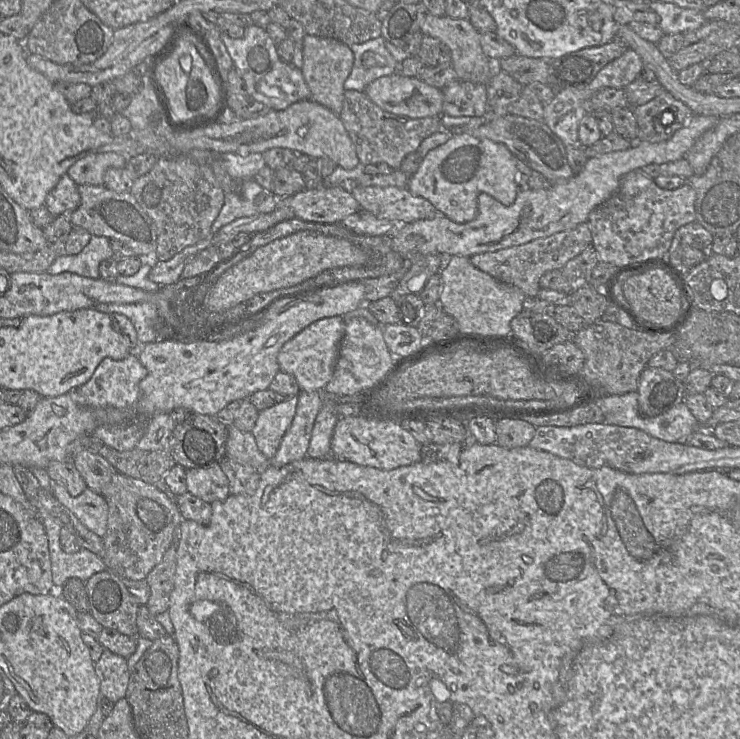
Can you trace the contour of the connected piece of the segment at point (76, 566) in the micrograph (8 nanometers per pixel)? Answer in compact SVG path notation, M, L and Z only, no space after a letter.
M38 513L38 517L48 539L54 588L61 588L70 578L86 582L92 575L108 569L98 555L85 548L73 554L65 553L60 547L61 521L47 513Z

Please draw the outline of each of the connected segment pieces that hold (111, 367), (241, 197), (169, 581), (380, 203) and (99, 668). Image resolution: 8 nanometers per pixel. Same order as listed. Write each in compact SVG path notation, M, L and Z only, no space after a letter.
M132 351L122 360L104 358L95 369L91 378L83 385L72 389L69 394L72 399L90 408L117 408L127 409L133 407L138 401L140 382L147 376L147 370L138 358L138 351Z
M254 179L244 180L240 194L225 193L223 207L212 224L212 233L238 218L270 213L279 203L278 197Z
M171 545L165 552L162 561L151 570L145 579L150 587L150 598L145 606L153 616L169 609L177 566L176 552L177 545Z
M352 185L350 191L358 201L360 209L399 225L433 219L439 214L431 202L415 196L407 187Z
M105 649L94 668L100 683L101 697L113 703L125 698L130 680L127 659Z

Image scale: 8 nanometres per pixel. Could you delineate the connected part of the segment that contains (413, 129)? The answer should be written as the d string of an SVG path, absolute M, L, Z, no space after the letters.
M345 90L340 119L347 130L361 163L387 163L393 170L400 168L404 158L419 148L422 141L442 130L439 116L410 118L387 112L372 102L364 91Z

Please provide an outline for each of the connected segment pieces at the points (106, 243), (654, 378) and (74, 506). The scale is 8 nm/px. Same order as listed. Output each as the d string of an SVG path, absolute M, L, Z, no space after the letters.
M92 235L89 243L80 253L76 255L60 254L46 272L50 275L70 272L79 276L98 279L100 278L99 264L113 256L110 239Z
M646 366L639 379L639 412L644 417L658 416L684 402L684 384L672 372Z
M53 483L52 492L55 498L68 508L79 521L100 538L107 532L108 505L102 495L88 487L77 497L72 497L66 488Z

